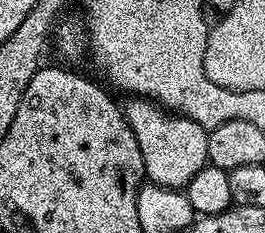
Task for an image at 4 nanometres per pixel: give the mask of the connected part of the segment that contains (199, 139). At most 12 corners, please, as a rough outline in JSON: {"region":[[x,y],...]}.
{"region":[[150,99],[123,116],[143,174],[169,191],[208,166],[208,128]]}

